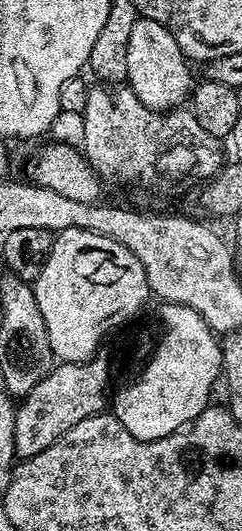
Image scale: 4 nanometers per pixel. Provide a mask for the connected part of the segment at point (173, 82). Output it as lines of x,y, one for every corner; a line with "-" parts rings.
137,17
126,52
127,85
138,95
143,105
156,111
179,107
194,84
189,61
170,30
153,19

